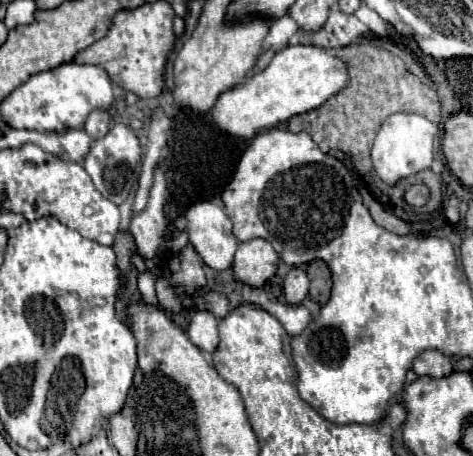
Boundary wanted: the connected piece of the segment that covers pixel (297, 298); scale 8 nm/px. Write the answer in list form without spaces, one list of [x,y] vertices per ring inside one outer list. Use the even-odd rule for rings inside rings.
[[[293,267],[287,273],[283,281],[283,293],[287,297],[287,303],[291,305],[299,305],[305,299],[305,295],[309,293],[309,279],[303,267]]]

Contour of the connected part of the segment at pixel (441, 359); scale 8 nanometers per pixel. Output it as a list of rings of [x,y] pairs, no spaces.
[[[425,351],[417,357],[413,371],[417,375],[429,375],[429,377],[445,377],[453,371],[453,363],[449,357],[445,357],[439,351]]]

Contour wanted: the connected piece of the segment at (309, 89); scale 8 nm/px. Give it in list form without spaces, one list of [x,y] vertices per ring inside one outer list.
[[[287,47],[279,51],[267,69],[247,77],[239,87],[219,95],[211,109],[213,125],[237,139],[253,139],[259,129],[275,127],[293,115],[307,113],[323,105],[347,83],[345,63],[321,47]]]

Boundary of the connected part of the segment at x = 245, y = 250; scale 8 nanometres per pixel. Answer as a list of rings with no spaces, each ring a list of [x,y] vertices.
[[[253,239],[239,243],[233,261],[233,277],[239,285],[263,287],[275,275],[277,263],[279,257],[269,241]]]

